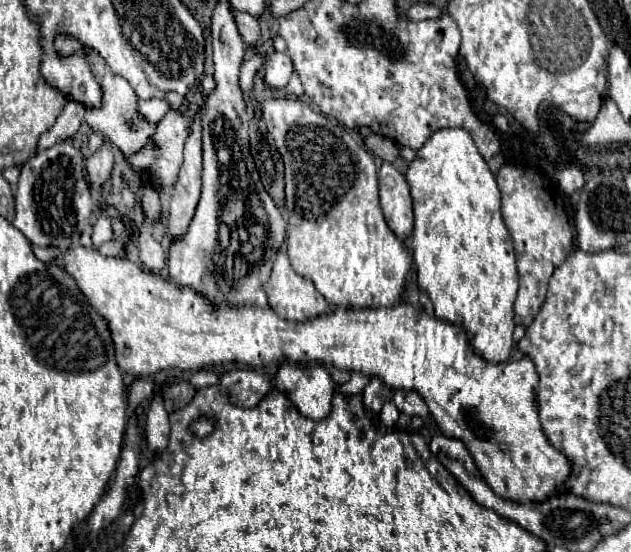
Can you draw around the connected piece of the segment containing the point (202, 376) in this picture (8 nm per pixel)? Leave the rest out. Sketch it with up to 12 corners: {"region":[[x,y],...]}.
{"region":[[196,371],[190,377],[196,389],[220,381],[214,371]]}

